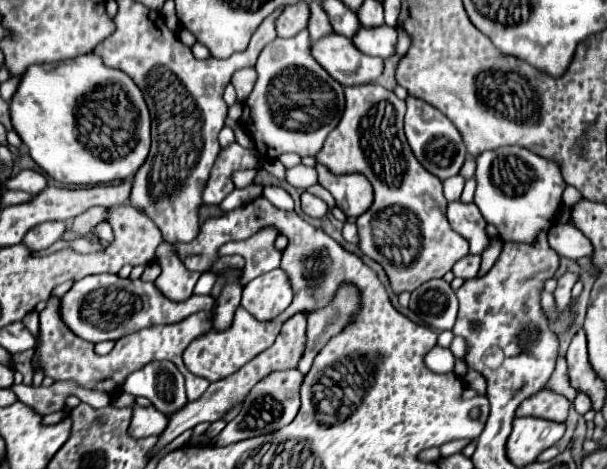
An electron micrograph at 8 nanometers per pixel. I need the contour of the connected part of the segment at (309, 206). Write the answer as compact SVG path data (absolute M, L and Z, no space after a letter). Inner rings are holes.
M310 192L302 194L302 210L304 214L312 216L312 218L322 218L328 212L328 204L324 200L320 200L318 196L312 196Z

